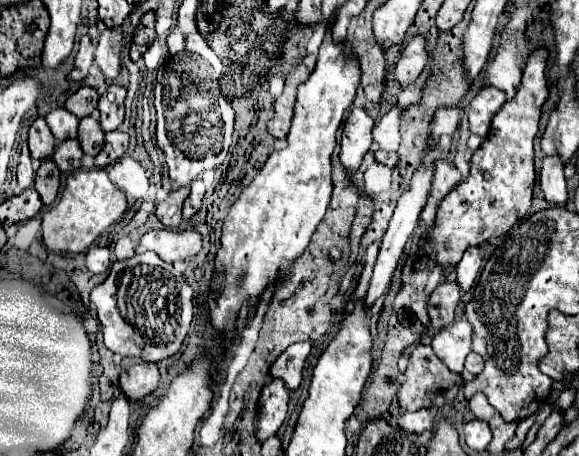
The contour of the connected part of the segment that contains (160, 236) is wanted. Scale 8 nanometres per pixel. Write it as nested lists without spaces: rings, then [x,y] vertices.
[[[150,229],[142,235],[140,243],[158,253],[164,261],[182,261],[190,255],[196,255],[202,249],[202,235],[194,229],[174,231],[174,229]]]

